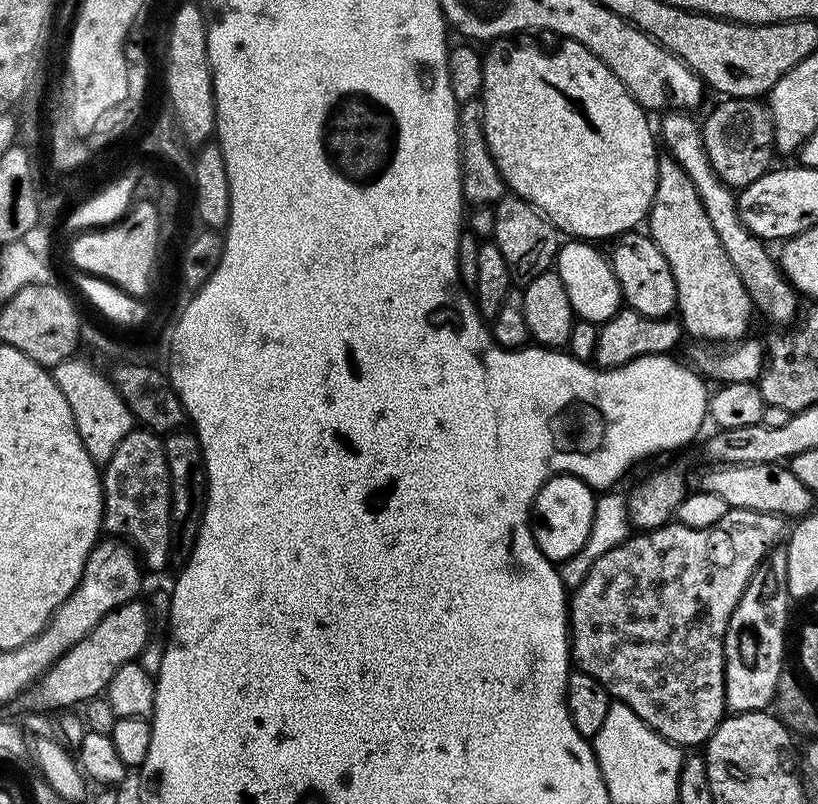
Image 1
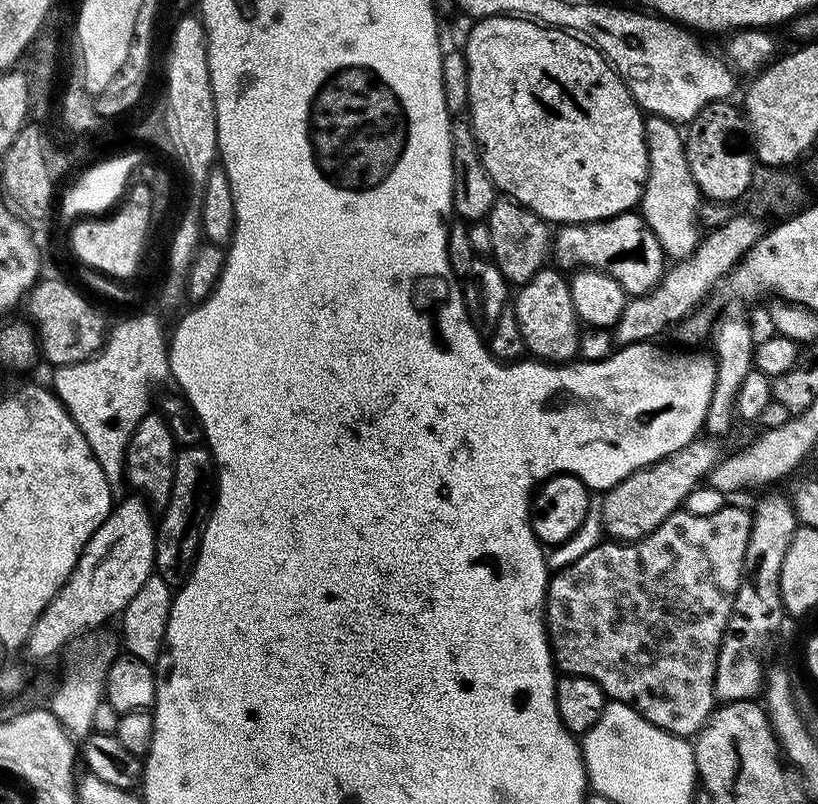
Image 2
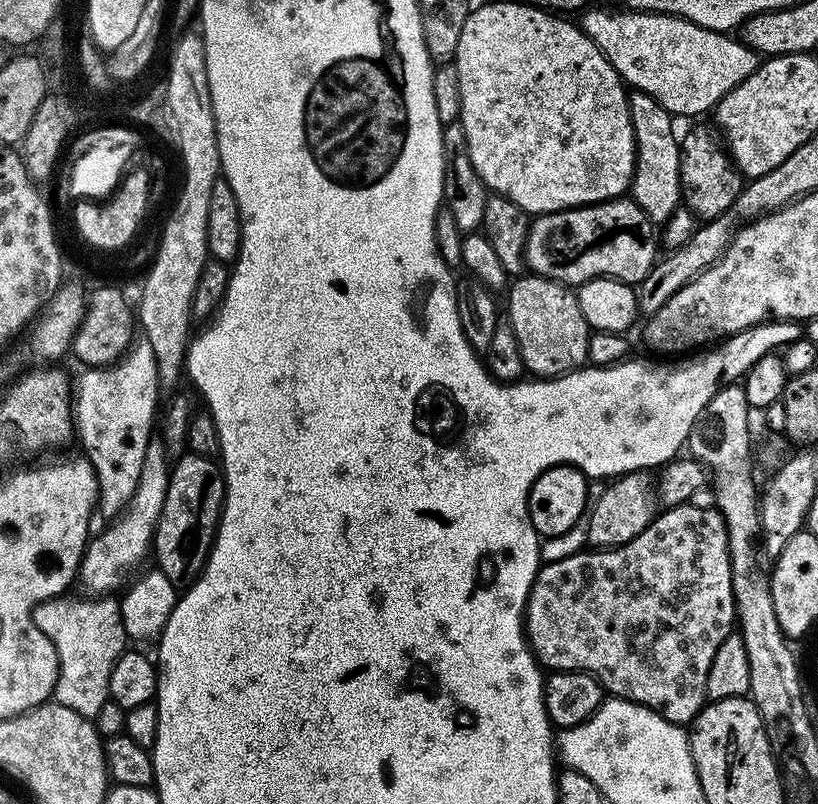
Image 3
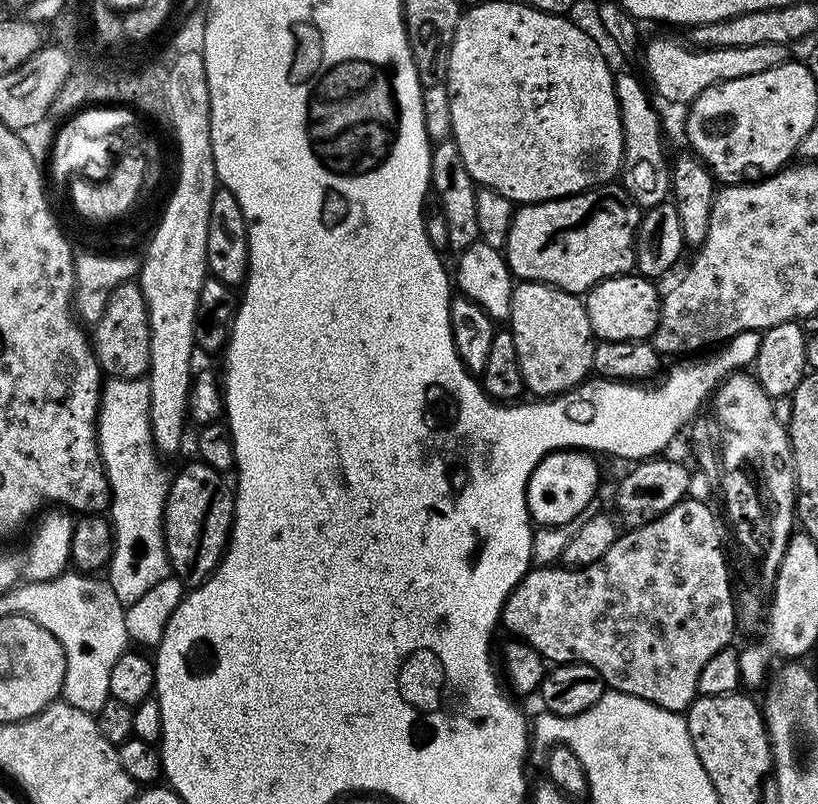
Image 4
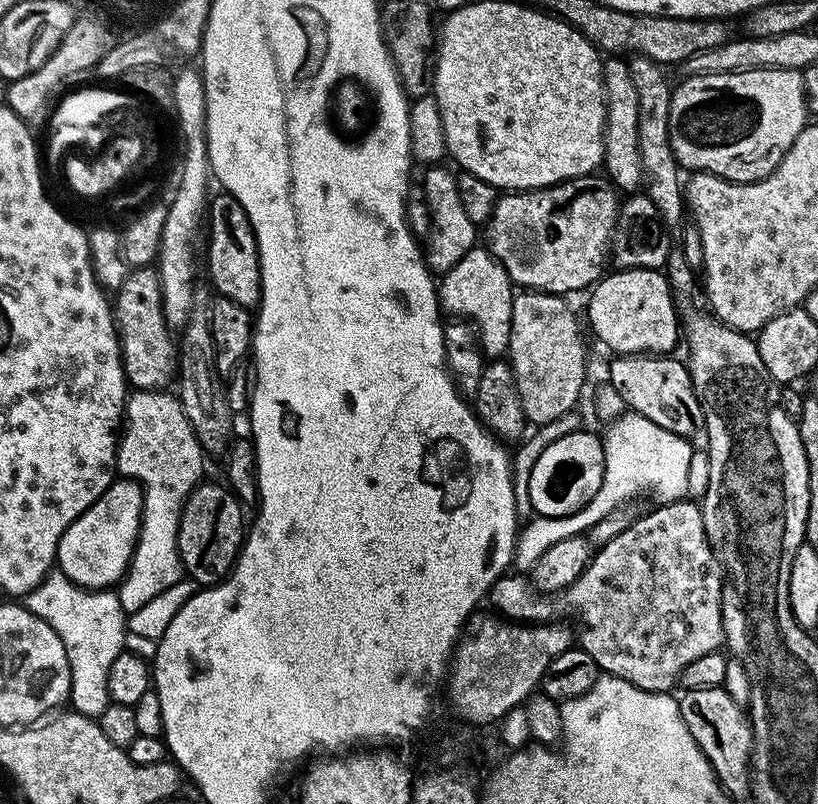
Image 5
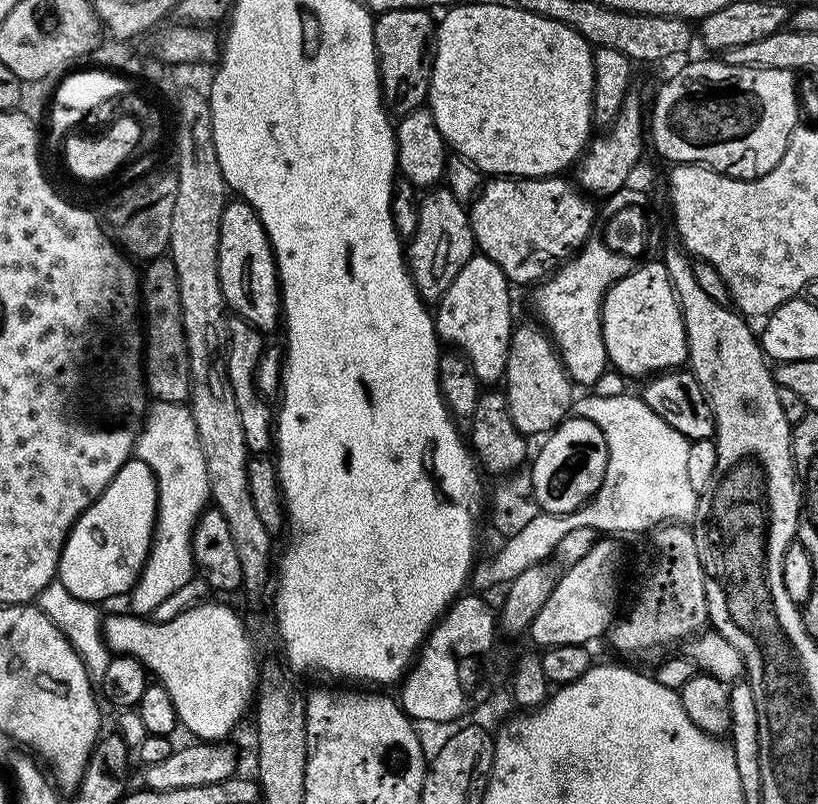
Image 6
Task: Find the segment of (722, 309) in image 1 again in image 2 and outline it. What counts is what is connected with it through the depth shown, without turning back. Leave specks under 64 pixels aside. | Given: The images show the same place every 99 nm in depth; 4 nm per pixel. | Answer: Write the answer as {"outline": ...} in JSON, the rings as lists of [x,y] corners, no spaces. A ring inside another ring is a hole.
{"outline":[[[654,115],[645,119],[648,177],[638,205],[638,211],[646,226],[650,226],[654,238],[658,238],[662,246],[665,257],[672,262],[685,260],[702,239],[702,228],[697,217],[702,197],[694,182],[694,174],[690,174],[690,162],[686,162],[684,132],[676,128],[679,127],[675,120]],[[736,308],[728,312],[724,317],[715,321],[710,333],[711,351],[716,361],[716,381],[714,382],[714,394],[710,398],[710,406],[706,410],[703,431],[709,437],[721,438],[732,428],[732,423],[737,423],[736,399],[738,390],[742,390],[742,382],[746,374],[754,370],[753,353],[754,339],[752,340],[752,324],[744,317],[744,312]],[[716,351],[716,352],[715,352]]]}

